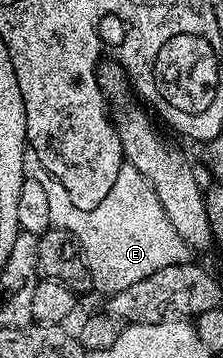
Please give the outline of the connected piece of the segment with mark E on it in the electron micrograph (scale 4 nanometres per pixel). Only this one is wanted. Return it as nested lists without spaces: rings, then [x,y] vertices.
[[[30,147],[24,149],[24,174],[34,182],[39,182],[42,190],[46,190],[46,202],[50,206],[50,222],[52,227],[66,230],[80,244],[80,250],[84,253],[84,261],[88,267],[88,273],[92,279],[92,287],[98,293],[111,294],[118,290],[126,290],[126,286],[134,286],[134,282],[142,282],[142,278],[150,278],[154,270],[162,270],[162,266],[174,266],[175,264],[187,264],[193,259],[193,249],[180,237],[178,230],[170,224],[170,218],[166,218],[166,210],[162,210],[162,202],[158,202],[158,194],[154,194],[154,186],[138,171],[133,164],[124,163],[118,170],[118,179],[114,182],[110,194],[98,202],[90,210],[76,208],[74,202],[70,202],[70,194],[62,186],[62,182],[54,179],[49,172],[38,162],[38,154]]]

